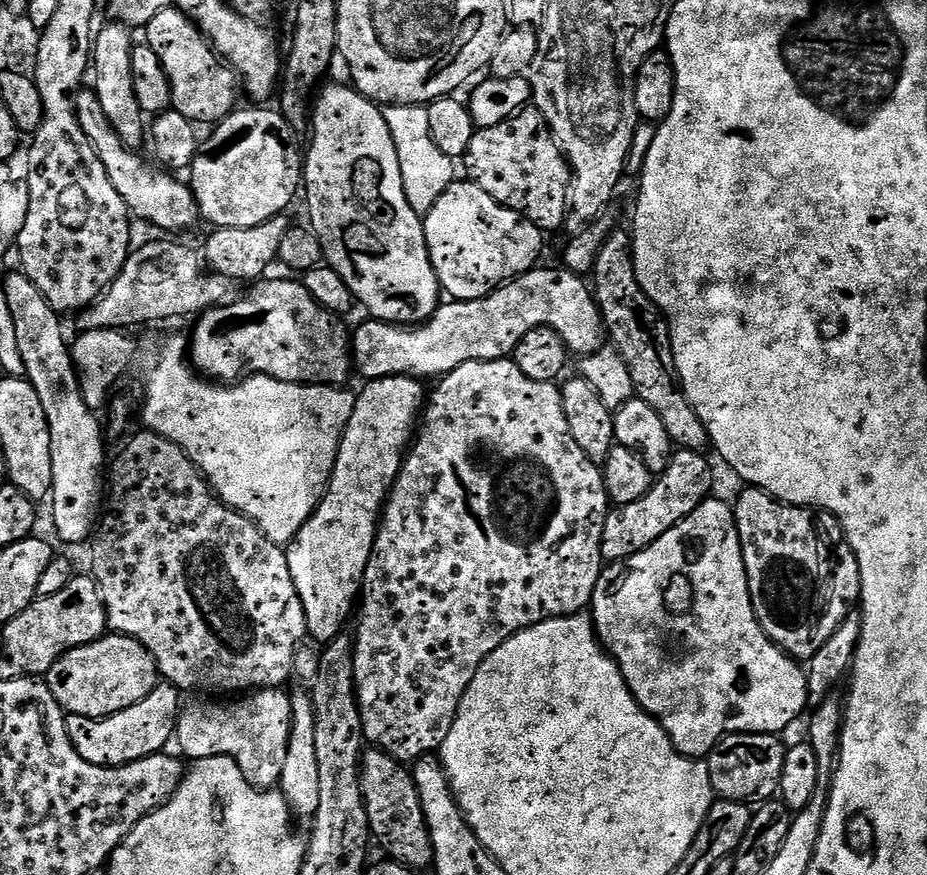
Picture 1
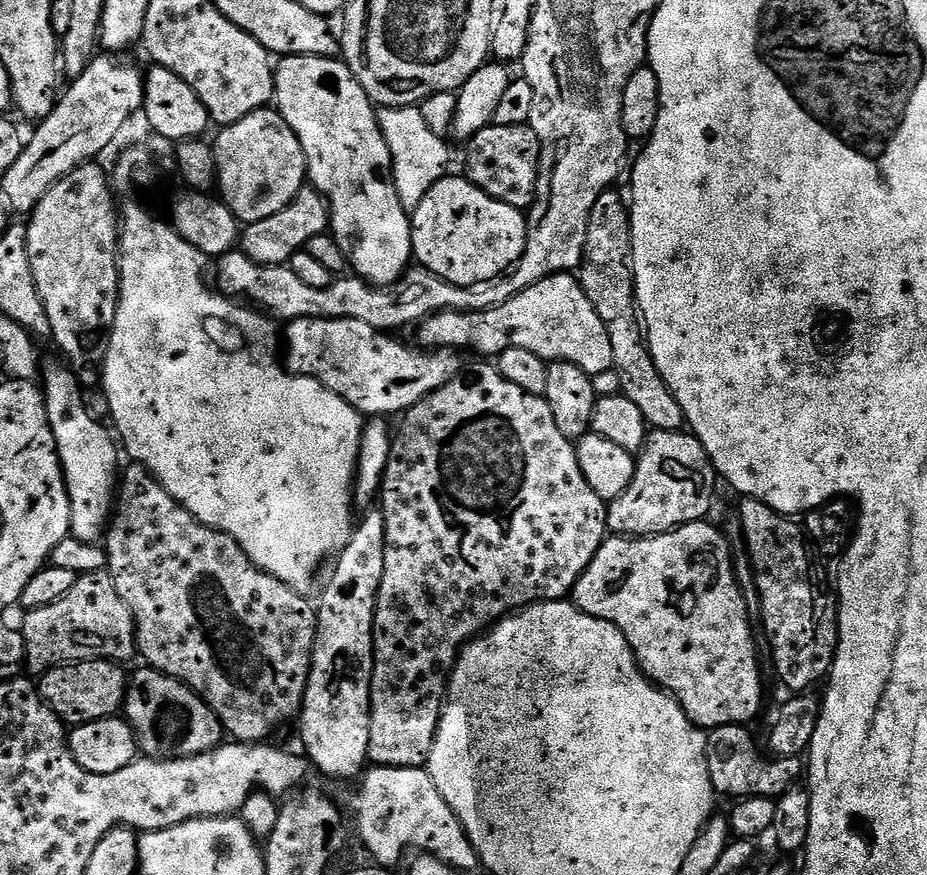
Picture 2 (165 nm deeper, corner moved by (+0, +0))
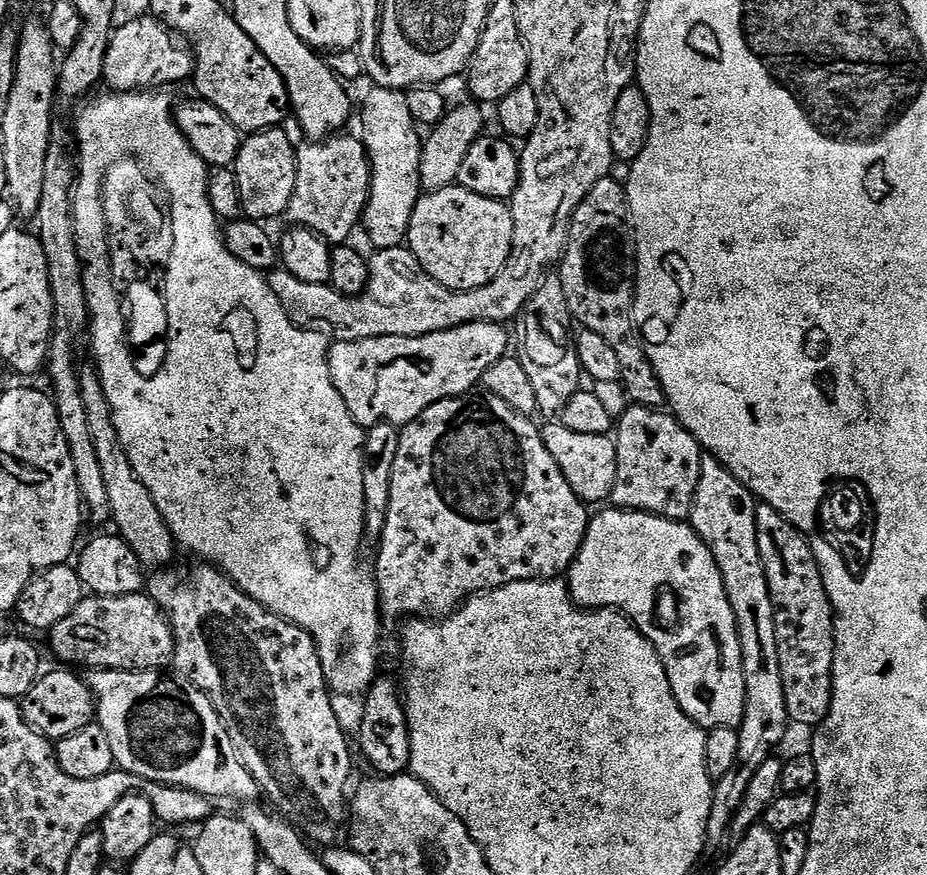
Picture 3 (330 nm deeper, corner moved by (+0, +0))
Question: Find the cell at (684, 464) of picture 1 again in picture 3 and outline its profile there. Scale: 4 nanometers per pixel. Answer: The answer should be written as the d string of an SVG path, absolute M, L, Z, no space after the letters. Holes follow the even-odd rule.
M632 404L614 428L618 474L610 497L613 508L648 512L667 520L687 521L692 515L700 477L700 443L680 425L671 411Z

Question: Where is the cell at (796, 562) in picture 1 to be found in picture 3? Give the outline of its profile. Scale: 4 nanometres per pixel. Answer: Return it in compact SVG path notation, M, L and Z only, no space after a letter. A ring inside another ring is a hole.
M757 503L756 525L758 550L766 570L770 598L774 602L778 658L782 666L782 690L786 690L788 719L793 725L801 724L812 730L824 721L832 701L832 667L836 653L832 603L822 582L820 564L805 536L769 504Z

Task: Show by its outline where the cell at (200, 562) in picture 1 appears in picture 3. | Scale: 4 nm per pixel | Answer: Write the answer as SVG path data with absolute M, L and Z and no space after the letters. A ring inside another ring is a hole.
M201 563L201 568L196 568L192 572L192 577L188 581L180 580L180 576L176 572L168 572L172 570L156 570L151 573L150 579L146 584L147 595L151 596L160 609L168 615L168 621L172 623L172 632L176 635L176 659L174 668L183 679L188 680L192 684L198 685L202 691L208 693L213 698L220 696L219 703L225 709L236 715L236 720L242 727L248 731L248 736L252 740L256 740L258 747L264 751L264 764L252 764L250 771L253 778L256 779L257 785L261 789L264 788L272 796L281 796L284 799L284 804L292 812L297 812L304 820L309 820L310 823L302 828L303 835L309 841L317 840L320 846L332 846L337 843L336 840L340 836L339 824L344 819L349 819L350 816L350 800L348 804L348 787L352 784L352 748L348 745L348 736L344 733L344 728L340 725L340 720L336 717L336 712L332 709L333 693L328 687L328 679L324 677L322 670L322 662L320 661L320 652L316 648L316 639L305 628L300 628L299 625L288 620L284 616L272 612L271 609L259 603L259 601L250 597L242 591L236 583L231 580L221 569L213 566L211 563Z

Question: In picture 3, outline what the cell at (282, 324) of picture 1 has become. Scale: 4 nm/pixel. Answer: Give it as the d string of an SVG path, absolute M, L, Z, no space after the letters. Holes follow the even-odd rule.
M473 322L425 336L337 339L328 349L330 374L361 428L367 430L382 422L403 426L418 418L422 410L430 410L434 402L473 391L486 370L509 355L506 329L504 324Z

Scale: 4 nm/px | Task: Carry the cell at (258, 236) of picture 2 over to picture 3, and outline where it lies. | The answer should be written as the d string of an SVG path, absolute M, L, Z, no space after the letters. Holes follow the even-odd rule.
M359 135L309 139L296 149L296 189L286 213L289 225L314 230L329 244L347 244L361 227L372 189L372 164Z

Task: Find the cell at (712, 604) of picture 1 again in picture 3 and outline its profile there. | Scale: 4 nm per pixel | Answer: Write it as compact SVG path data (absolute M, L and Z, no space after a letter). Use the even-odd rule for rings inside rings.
M605 507L605 512L600 512L588 521L586 538L582 542L582 550L578 558L566 573L568 592L574 603L585 609L610 608L624 613L637 630L656 647L657 654L662 658L666 674L670 678L670 686L674 690L674 698L678 706L688 715L696 725L705 730L726 726L727 728L739 729L742 722L742 714L746 706L746 678L742 674L742 646L736 629L734 610L730 610L730 598L726 598L726 586L722 582L722 574L718 570L718 562L714 562L714 554L702 542L702 538L692 529L691 523L678 520L667 520L661 516L651 516L648 512L629 512L622 508Z

